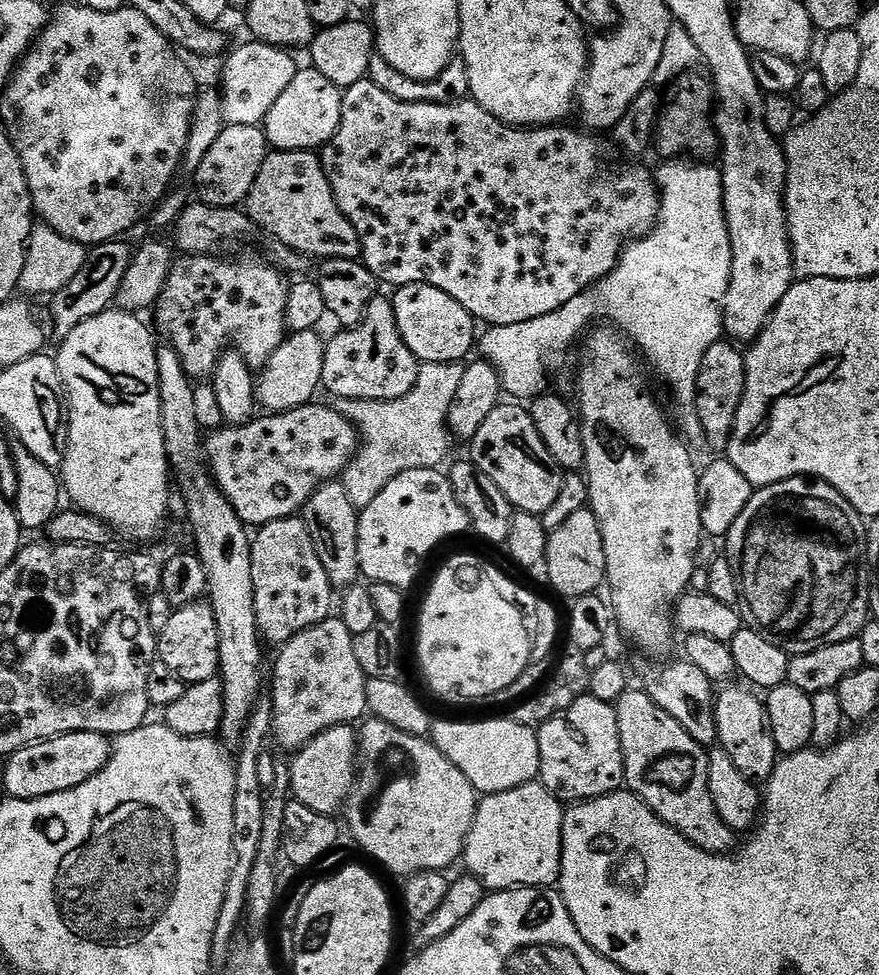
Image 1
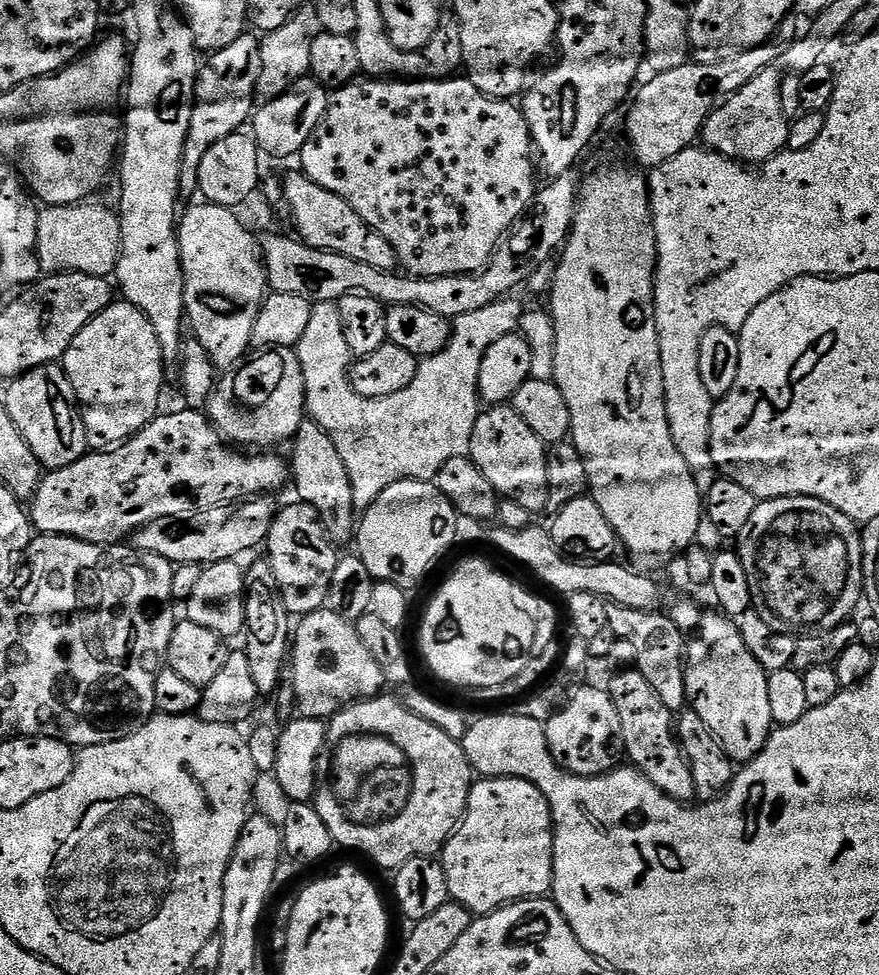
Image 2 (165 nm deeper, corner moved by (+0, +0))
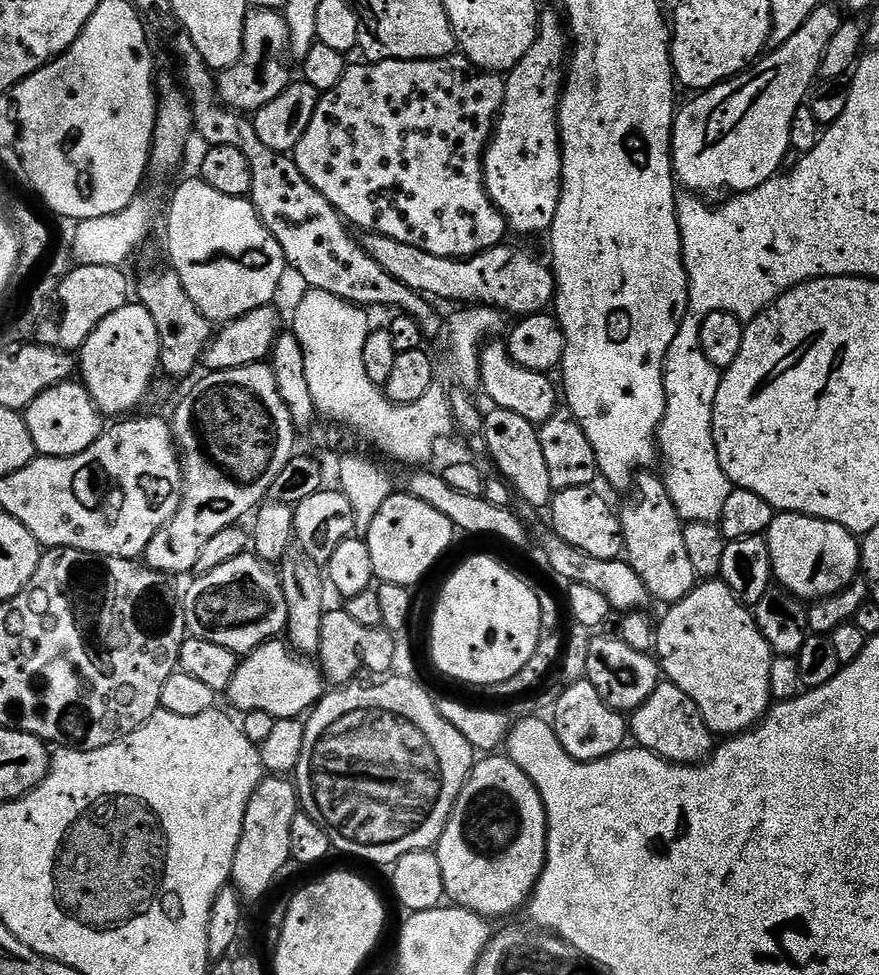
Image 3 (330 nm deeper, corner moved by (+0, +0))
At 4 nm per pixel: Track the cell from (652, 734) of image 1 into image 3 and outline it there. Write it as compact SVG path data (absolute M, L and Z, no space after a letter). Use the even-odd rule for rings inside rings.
M593 635L590 642L590 658L586 658L586 678L602 694L602 702L621 714L631 714L635 708L642 706L650 694L662 683L662 669L655 655L634 650L626 646L619 635Z

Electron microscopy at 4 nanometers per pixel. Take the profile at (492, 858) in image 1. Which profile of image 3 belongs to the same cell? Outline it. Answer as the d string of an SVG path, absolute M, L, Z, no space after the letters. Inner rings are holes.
M488 754L477 759L434 851L438 862L442 862L447 899L455 907L477 912L485 918L508 916L519 908L521 911L535 892L544 861L548 859L548 815L534 782L530 782L528 775L507 754Z

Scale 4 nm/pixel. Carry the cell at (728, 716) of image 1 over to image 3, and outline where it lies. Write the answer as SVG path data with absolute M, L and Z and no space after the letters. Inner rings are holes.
M717 578L697 583L696 589L686 598L667 609L664 621L659 621L656 629L655 655L663 675L678 690L686 690L690 698L698 706L708 729L717 737L727 738L738 736L742 732L755 728L768 712L772 691L770 690L770 666L774 659L772 648L756 625L755 615L749 605L741 602L726 586L724 581Z

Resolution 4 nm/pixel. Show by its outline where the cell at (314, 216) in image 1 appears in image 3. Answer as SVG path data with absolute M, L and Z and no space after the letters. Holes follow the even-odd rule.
M375 234L365 235L362 243L368 256L374 258L374 262L378 262L386 274L425 298L437 296L440 300L457 300L460 306L498 308L509 317L523 318L545 311L553 303L556 294L556 278L551 267L524 248L497 246L487 248L476 256L455 260L453 256L442 258L418 246L394 242L394 238Z

